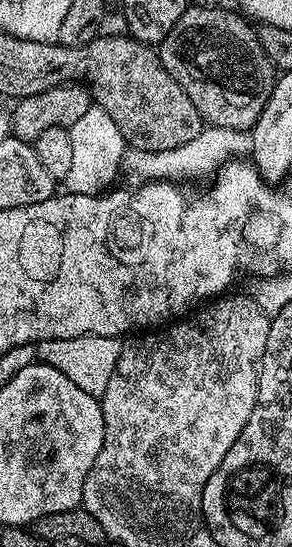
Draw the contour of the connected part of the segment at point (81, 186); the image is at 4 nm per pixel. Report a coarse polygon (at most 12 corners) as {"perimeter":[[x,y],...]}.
{"perimeter":[[93,107],[67,130],[63,188],[103,194],[122,173],[118,123]]}

